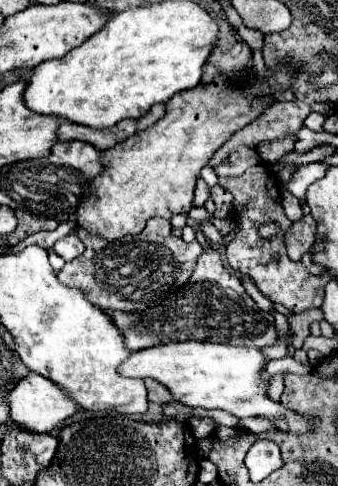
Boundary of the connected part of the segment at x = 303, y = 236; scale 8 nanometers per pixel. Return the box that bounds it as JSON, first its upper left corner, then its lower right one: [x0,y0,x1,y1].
[285,215,315,261]

